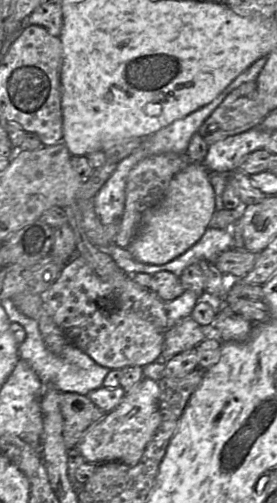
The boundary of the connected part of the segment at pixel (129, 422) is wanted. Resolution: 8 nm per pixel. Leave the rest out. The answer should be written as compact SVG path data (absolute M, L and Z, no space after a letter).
M143 377L115 409L84 433L76 445L84 460L91 464L118 461L129 466L136 465L160 425L159 393L158 381Z

